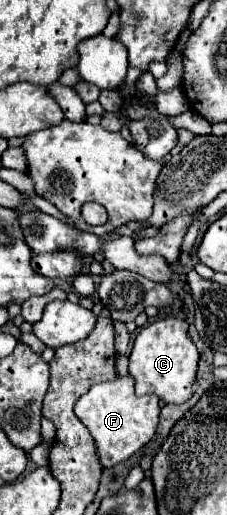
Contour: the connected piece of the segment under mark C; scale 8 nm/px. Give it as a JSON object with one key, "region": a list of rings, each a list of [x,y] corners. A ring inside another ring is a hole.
{"region":[[[166,317],[140,329],[130,353],[130,375],[136,379],[136,395],[154,393],[164,403],[186,403],[192,397],[196,379],[198,349],[188,337],[188,323],[184,319]]]}

